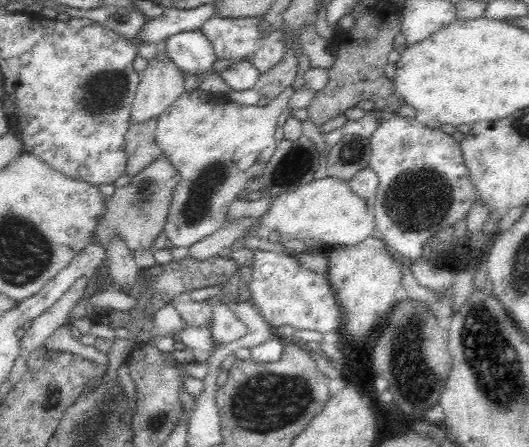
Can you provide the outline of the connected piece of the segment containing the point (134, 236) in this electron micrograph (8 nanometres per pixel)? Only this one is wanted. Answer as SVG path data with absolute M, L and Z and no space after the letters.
M161 155L130 178L128 184L116 187L114 193L105 198L104 214L96 222L90 243L102 245L106 252L108 245L114 239L122 239L128 245L132 256L140 249L153 250L151 246L165 227L172 195L178 182L180 182L180 173L172 167L164 155Z

